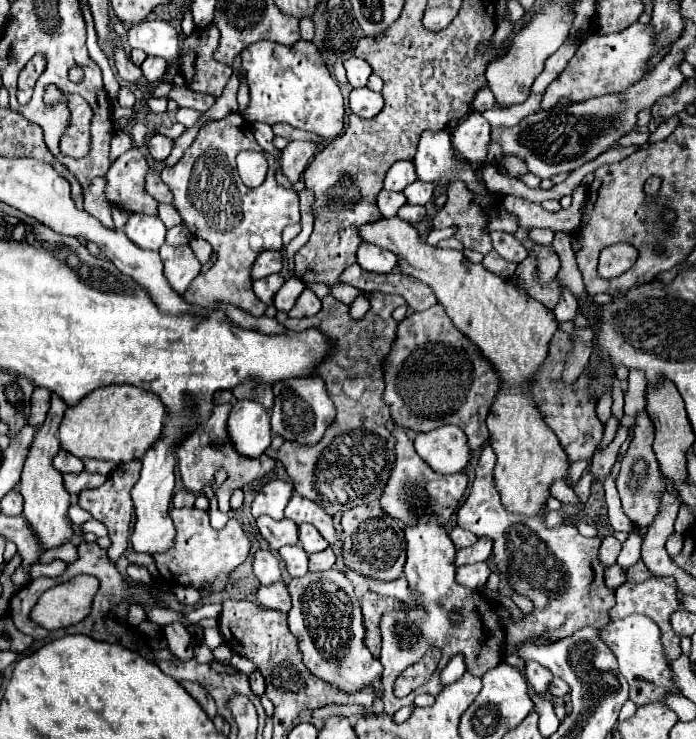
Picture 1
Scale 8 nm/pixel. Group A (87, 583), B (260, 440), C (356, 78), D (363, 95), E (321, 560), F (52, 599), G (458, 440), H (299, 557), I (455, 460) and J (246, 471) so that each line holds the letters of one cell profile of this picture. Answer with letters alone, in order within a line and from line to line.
A F
B
C
D
E
G I
H
J

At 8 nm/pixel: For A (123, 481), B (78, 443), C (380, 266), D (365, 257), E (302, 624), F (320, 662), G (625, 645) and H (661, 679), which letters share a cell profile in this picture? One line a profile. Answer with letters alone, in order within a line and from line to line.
A
B
C D
E F
G H

